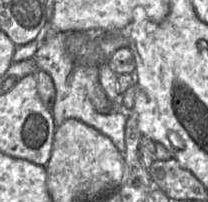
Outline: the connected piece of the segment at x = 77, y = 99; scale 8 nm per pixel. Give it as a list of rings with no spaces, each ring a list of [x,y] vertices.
[[[65,32],[53,34],[45,40],[34,55],[37,67],[50,75],[56,89],[55,102],[50,110],[54,123],[56,127],[59,127],[67,119],[80,120],[109,137],[118,151],[124,156],[126,153],[127,111],[115,109],[109,114],[101,114],[95,110],[93,106],[94,91],[100,87],[98,66],[76,62],[67,49],[67,37],[68,33]]]

